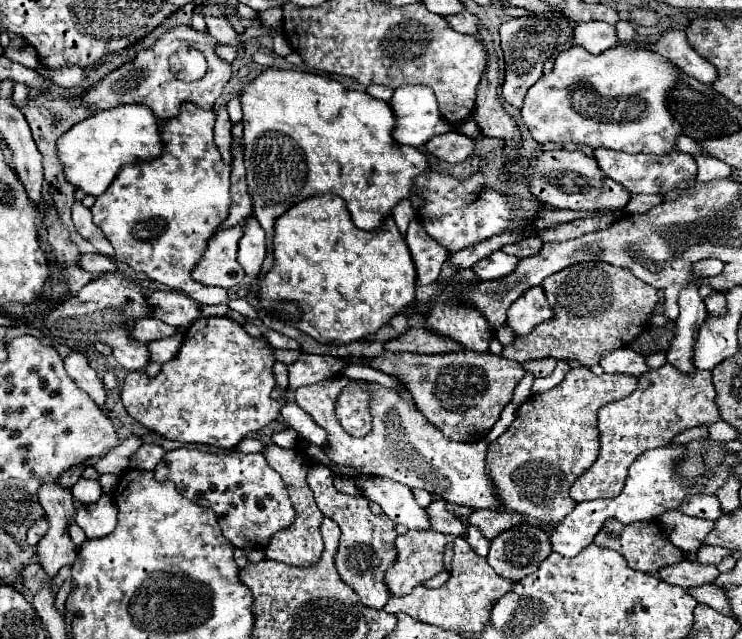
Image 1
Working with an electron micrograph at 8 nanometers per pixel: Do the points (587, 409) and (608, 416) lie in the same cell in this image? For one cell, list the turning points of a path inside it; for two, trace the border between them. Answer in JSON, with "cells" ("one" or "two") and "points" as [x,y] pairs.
{"cells":"two","points":[[571,488],[571,485],[583,473],[586,473],[593,466],[597,457],[599,457],[599,409],[631,395],[639,384],[639,378]]}

